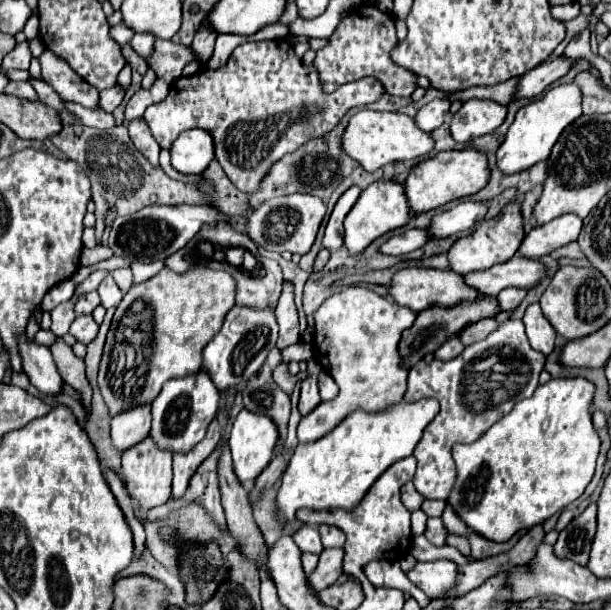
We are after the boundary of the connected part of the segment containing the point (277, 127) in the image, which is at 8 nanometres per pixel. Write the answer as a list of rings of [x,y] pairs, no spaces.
[[[277,39],[277,41],[243,43],[233,51],[225,67],[215,69],[215,71],[201,69],[197,71],[197,75],[173,81],[169,95],[161,103],[147,107],[143,117],[153,137],[163,149],[169,149],[173,141],[179,137],[179,133],[193,129],[193,127],[211,131],[215,139],[215,159],[221,163],[231,183],[243,193],[253,193],[257,191],[257,183],[265,179],[265,171],[269,171],[269,167],[273,167],[277,159],[281,159],[287,153],[293,153],[297,147],[301,147],[309,139],[315,139],[333,131],[333,127],[337,127],[341,117],[351,107],[369,105],[381,99],[383,95],[385,95],[385,87],[381,87],[381,83],[377,83],[377,79],[373,77],[351,81],[339,87],[335,93],[325,95],[319,85],[317,69],[313,65],[305,67],[301,59],[293,53],[293,47],[285,39]]]

